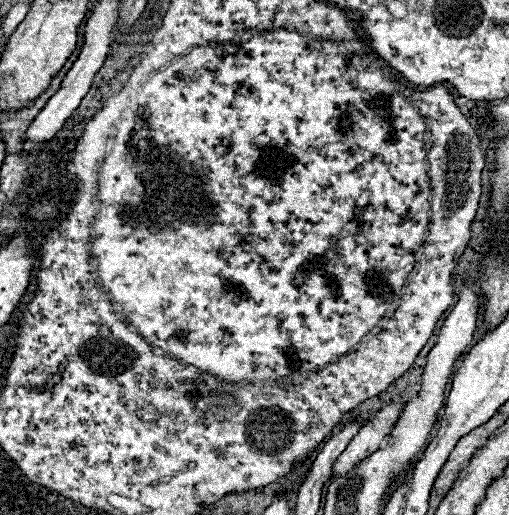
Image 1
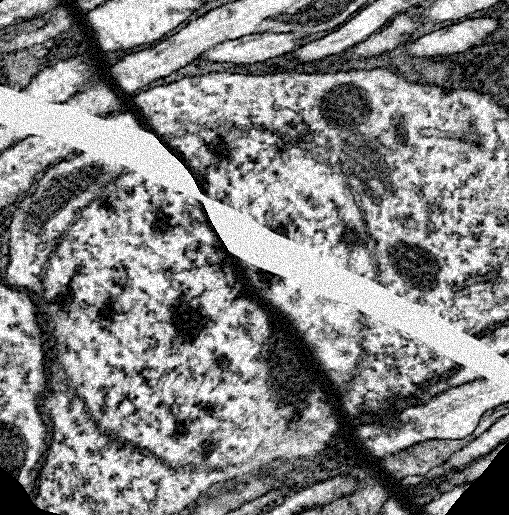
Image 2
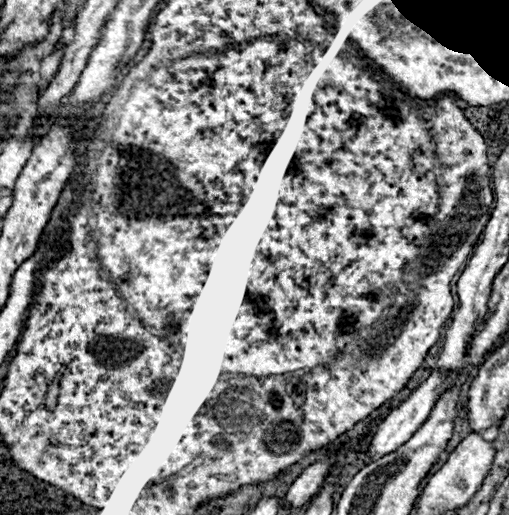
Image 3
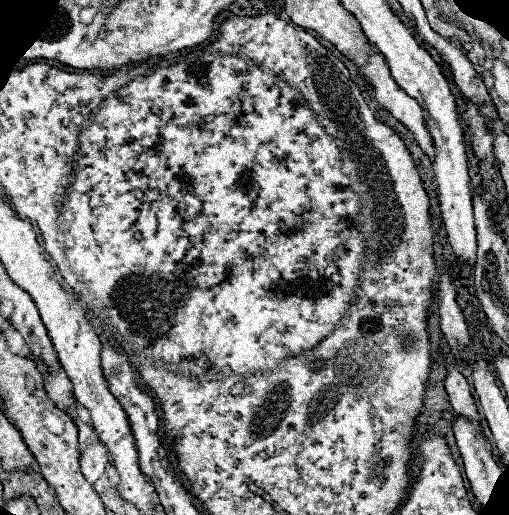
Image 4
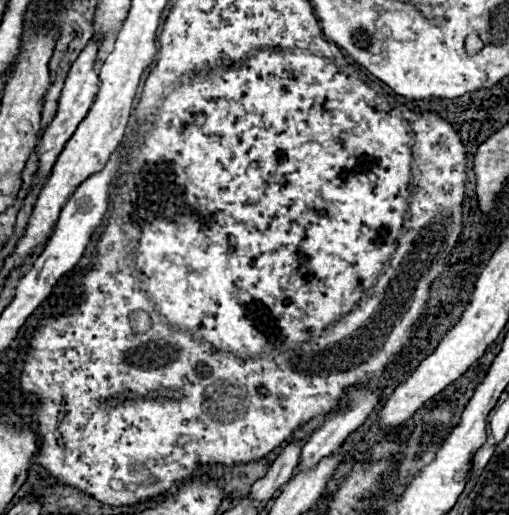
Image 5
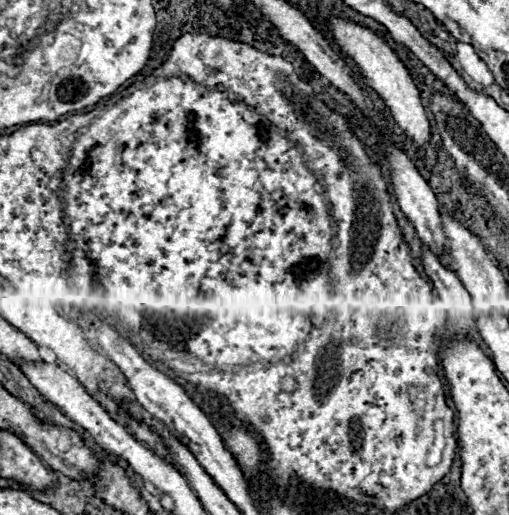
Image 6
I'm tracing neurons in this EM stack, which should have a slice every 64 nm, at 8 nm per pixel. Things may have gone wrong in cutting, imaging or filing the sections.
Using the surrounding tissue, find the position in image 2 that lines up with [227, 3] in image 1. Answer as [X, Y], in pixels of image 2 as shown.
[119, 485]

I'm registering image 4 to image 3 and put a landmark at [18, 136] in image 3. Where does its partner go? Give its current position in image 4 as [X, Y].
[44, 375]

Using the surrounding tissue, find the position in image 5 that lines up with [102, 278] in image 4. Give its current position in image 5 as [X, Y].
[153, 142]

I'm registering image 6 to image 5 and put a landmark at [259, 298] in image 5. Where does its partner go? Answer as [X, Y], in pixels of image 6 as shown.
[287, 266]

